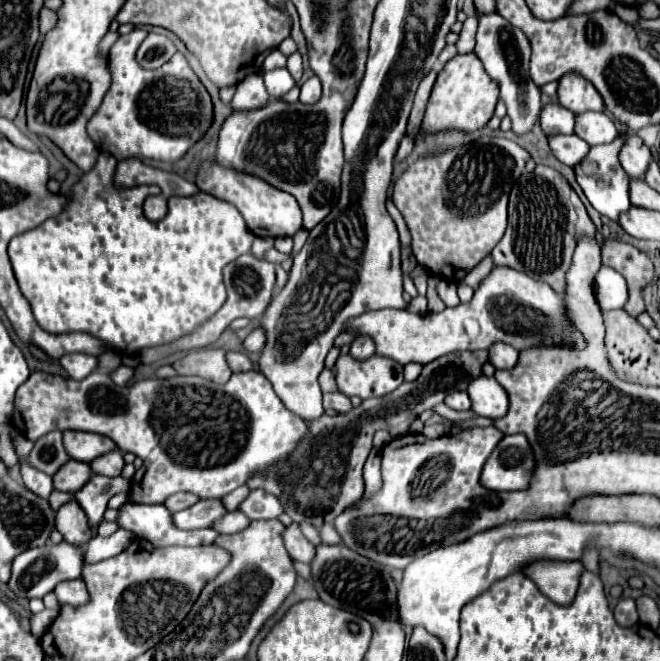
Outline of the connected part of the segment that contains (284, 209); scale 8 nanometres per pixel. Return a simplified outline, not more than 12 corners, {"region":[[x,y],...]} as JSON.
{"region":[[203,163],[197,187],[235,205],[255,235],[293,237],[299,203],[251,175]]}

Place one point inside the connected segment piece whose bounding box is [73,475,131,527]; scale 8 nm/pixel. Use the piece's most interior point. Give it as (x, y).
(93, 497)

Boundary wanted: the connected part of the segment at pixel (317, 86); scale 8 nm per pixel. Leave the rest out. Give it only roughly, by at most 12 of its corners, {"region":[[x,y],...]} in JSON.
{"region":[[314,75],[300,87],[299,101],[315,103],[322,85]]}

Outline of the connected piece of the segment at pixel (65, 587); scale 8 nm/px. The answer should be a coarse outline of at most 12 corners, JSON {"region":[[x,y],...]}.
{"region":[[83,579],[55,587],[59,605],[81,607],[89,603]]}

